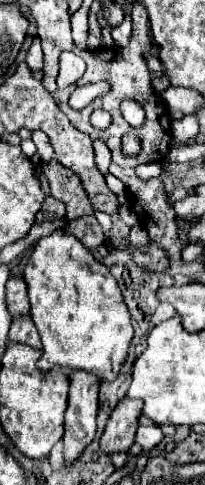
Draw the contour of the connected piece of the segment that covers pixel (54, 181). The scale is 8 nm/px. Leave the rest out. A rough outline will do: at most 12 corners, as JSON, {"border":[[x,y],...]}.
{"border":[[55,157],[43,162],[52,197],[69,220],[95,213],[80,178]]}

